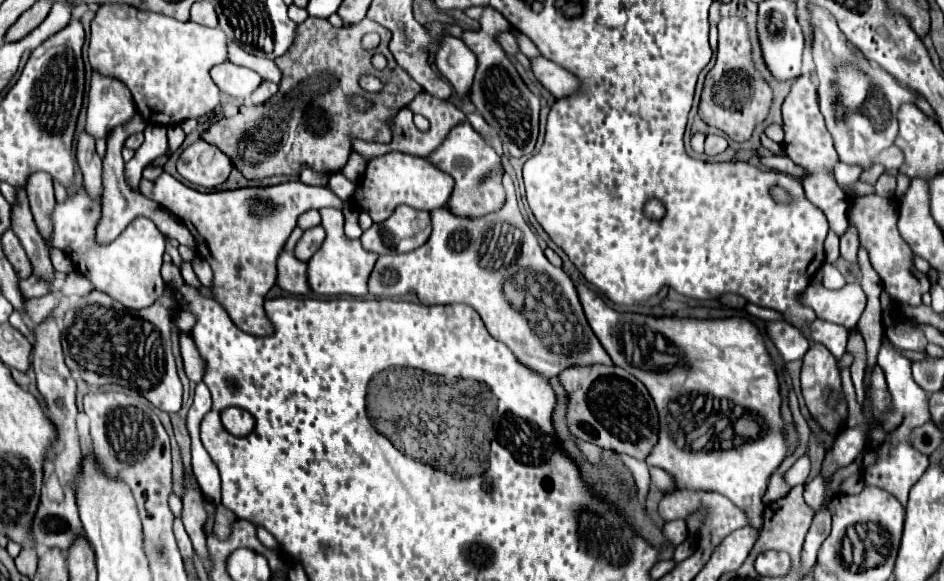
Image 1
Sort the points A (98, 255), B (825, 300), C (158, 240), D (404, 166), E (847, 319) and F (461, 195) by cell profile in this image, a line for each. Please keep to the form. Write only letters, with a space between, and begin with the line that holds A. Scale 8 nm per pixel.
A C
B E
D
F

